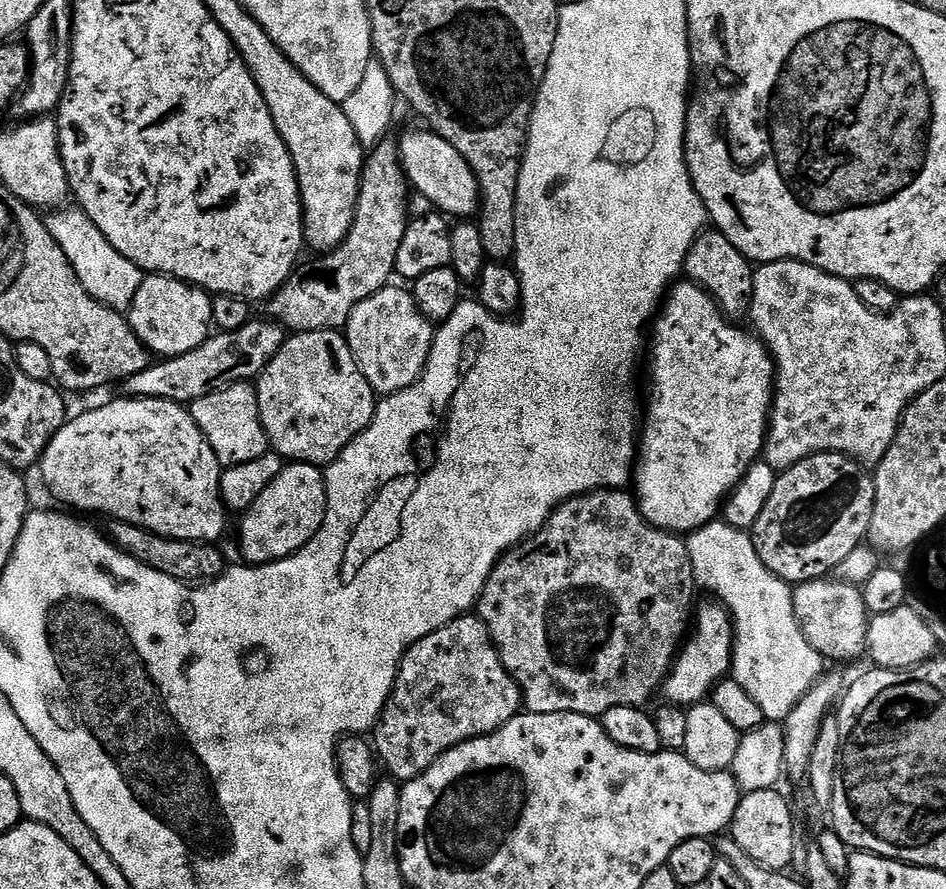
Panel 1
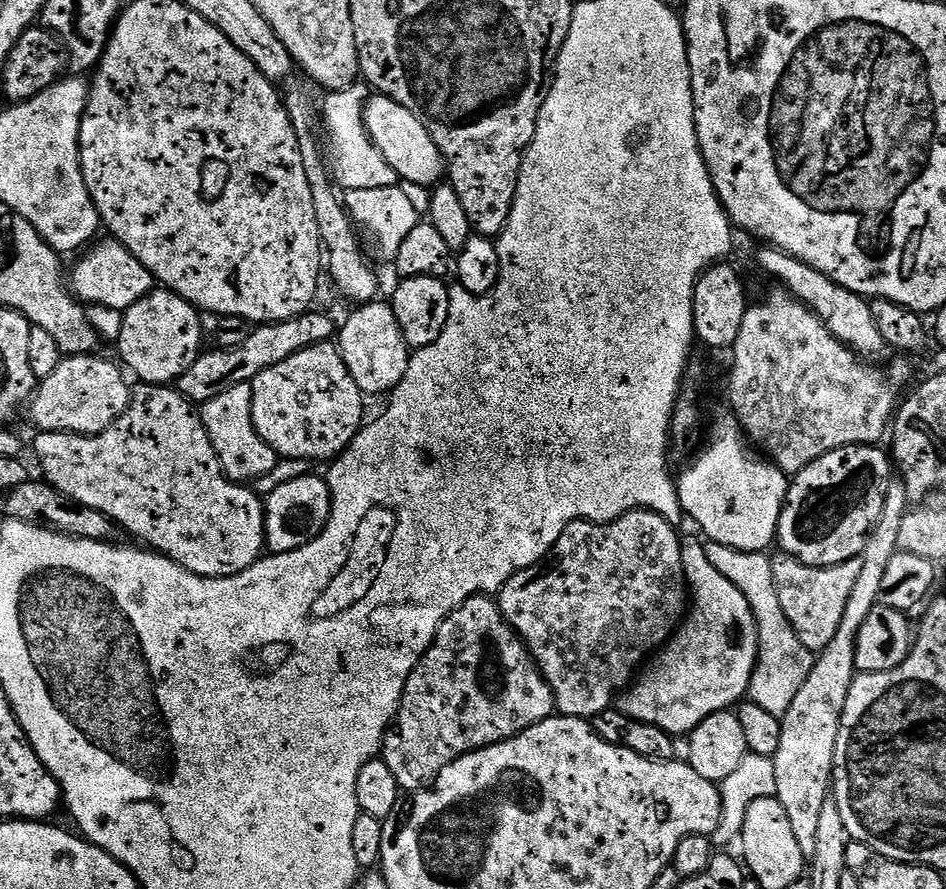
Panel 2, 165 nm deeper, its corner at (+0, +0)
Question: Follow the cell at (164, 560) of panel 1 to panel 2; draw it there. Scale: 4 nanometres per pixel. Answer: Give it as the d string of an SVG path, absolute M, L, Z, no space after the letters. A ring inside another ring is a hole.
M29 478L23 484L11 489L4 500L4 513L9 520L21 520L24 524L33 524L39 528L49 528L51 532L60 532L64 536L73 536L75 540L93 540L94 542L119 541L122 529L106 514L94 510L90 506L82 506L74 498L62 494L53 484L43 479Z

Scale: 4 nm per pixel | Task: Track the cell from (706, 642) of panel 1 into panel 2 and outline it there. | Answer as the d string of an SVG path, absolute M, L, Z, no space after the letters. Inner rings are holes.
M685 535L680 545L680 549L682 550L682 570L684 571L684 577L688 580L690 589L690 607L687 609L680 627L673 632L671 640L651 657L650 663L639 673L634 686L629 687L618 700L619 711L625 712L627 716L635 720L641 720L647 724L658 726L663 732L669 734L691 734L710 714L731 709L737 702L743 701L748 690L748 684L752 680L752 672L756 669L760 650L760 635L756 633L756 619L750 610L750 602L746 602L746 598L742 592L730 582L730 578L726 578L726 574L718 574L714 562L710 562L710 558L708 557L705 541L699 535L696 536L687 537Z

